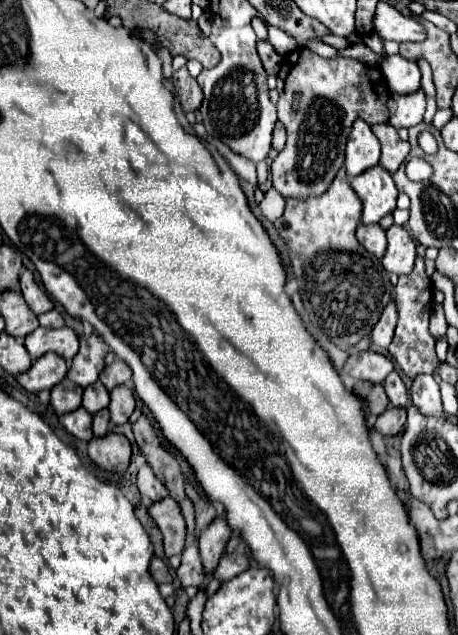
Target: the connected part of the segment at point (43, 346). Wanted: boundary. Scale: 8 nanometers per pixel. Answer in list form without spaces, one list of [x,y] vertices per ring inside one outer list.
[[[38,327],[24,339],[24,345],[32,359],[38,359],[44,353],[54,351],[66,361],[70,361],[78,353],[78,337],[70,327],[62,327],[62,329]]]

